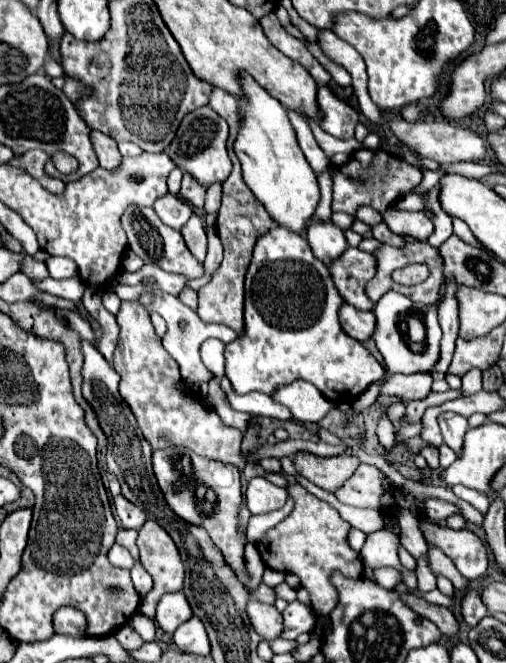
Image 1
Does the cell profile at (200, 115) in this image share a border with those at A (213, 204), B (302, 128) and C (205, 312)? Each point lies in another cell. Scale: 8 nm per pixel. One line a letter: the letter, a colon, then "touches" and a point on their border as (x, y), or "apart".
A: touches (215, 181)
B: apart
C: touches (232, 167)

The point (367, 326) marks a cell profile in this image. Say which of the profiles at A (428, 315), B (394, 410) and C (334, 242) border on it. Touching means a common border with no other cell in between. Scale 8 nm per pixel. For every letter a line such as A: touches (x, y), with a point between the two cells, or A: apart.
A: touches (376, 323)
B: apart
C: apart

